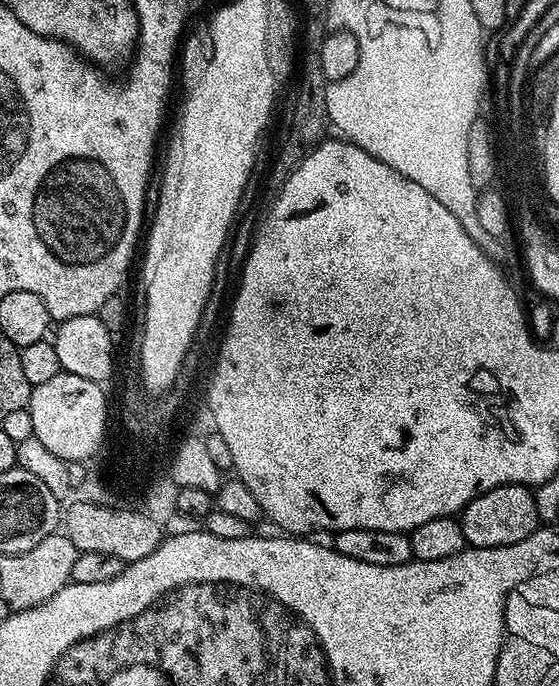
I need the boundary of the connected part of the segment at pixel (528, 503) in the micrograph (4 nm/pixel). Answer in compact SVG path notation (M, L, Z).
M507 484L498 486L486 494L476 496L465 506L463 512L459 513L458 519L462 526L465 545L473 548L493 548L494 546L510 546L514 542L522 542L534 534L536 528L541 527L542 521L538 514L536 505L536 494L531 487L523 484Z

